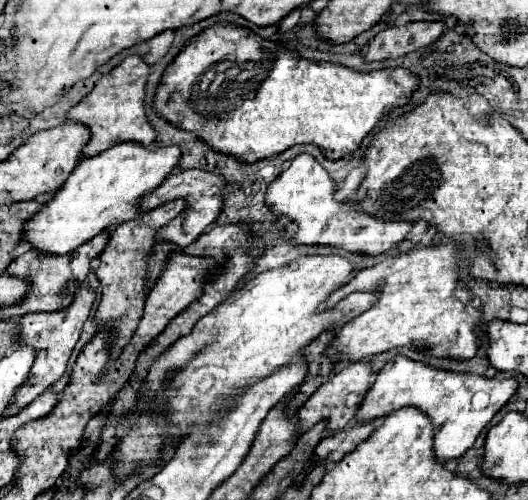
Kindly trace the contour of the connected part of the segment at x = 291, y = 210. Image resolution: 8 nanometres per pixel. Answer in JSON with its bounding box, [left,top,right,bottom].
[266,155,412,257]

